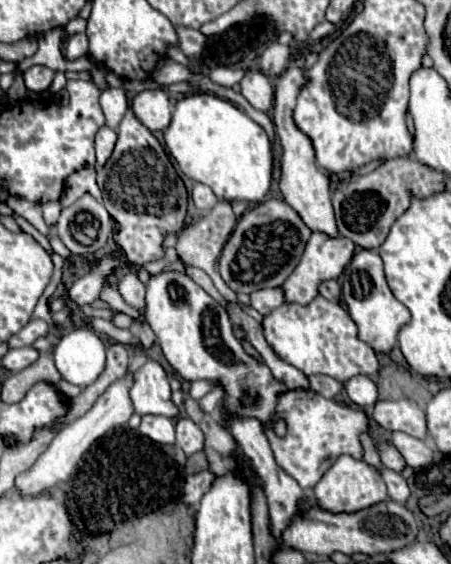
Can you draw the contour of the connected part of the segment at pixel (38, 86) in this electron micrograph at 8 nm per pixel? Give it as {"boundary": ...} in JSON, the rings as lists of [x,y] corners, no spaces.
{"boundary":[[[31,66],[29,70],[23,72],[23,76],[25,76],[27,90],[31,90],[31,92],[45,92],[51,86],[51,82],[53,82],[55,72],[45,68],[45,66]]]}

